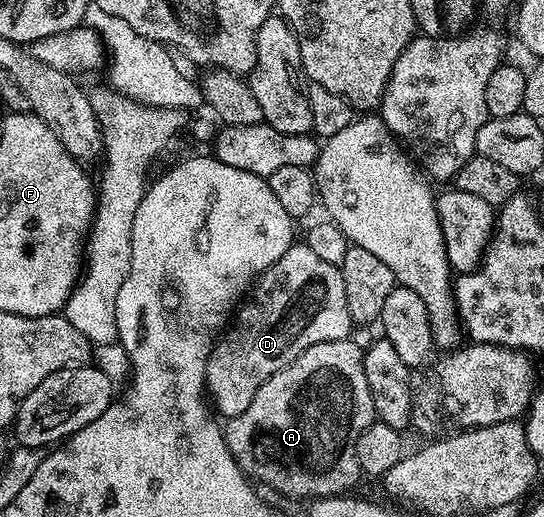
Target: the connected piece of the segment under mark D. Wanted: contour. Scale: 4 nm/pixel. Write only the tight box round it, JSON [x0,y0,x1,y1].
[205,243,353,419]

